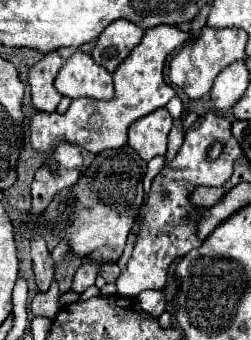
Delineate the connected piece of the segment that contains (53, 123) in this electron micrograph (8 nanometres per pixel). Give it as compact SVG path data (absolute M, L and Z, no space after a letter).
M159 25L147 29L141 43L129 53L129 57L115 69L113 85L115 95L111 101L95 101L95 99L75 99L71 101L67 113L35 113L31 117L31 145L35 151L43 153L45 159L51 157L51 151L61 141L77 143L87 151L105 151L105 149L119 149L123 141L127 141L127 129L139 117L149 115L151 111L165 107L171 97L175 97L173 87L169 87L163 79L163 67L167 55L183 45L191 35L179 31L173 25Z

